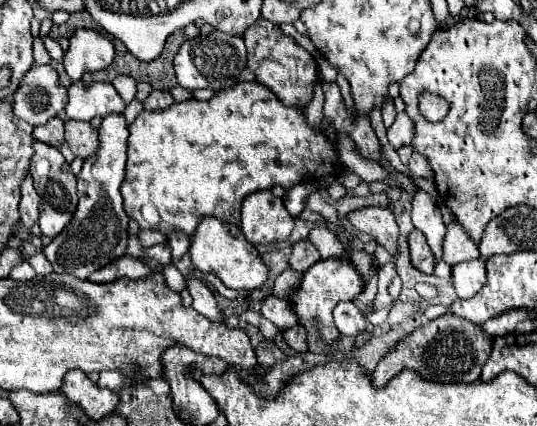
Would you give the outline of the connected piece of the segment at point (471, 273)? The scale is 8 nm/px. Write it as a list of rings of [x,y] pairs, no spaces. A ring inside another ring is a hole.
[[[474,259],[474,261],[464,261],[454,265],[452,283],[460,299],[470,299],[484,287],[486,281],[484,265],[486,265],[484,259]]]

